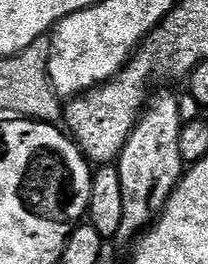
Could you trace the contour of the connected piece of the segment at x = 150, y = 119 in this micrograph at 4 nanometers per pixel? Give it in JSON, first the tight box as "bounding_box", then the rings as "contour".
{"bounding_box":[118,90,186,239],"contour":[[[168,90],[162,91],[161,94],[153,93],[118,159],[122,176],[122,228],[119,233],[121,239],[135,239],[147,230],[163,214],[164,205],[168,203],[174,188],[183,178],[186,163],[178,149],[181,125],[177,95]]]}

